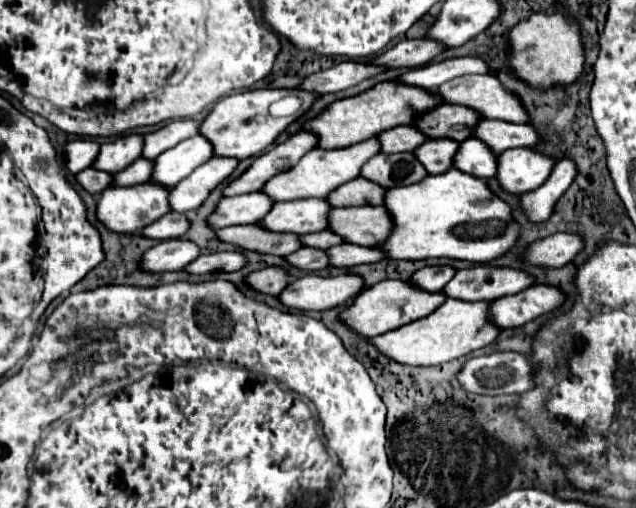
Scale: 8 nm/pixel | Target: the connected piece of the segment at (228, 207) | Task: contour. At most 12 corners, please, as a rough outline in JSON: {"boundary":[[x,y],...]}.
{"boundary":[[261,190],[223,198],[211,214],[215,230],[257,224],[275,202]]}

